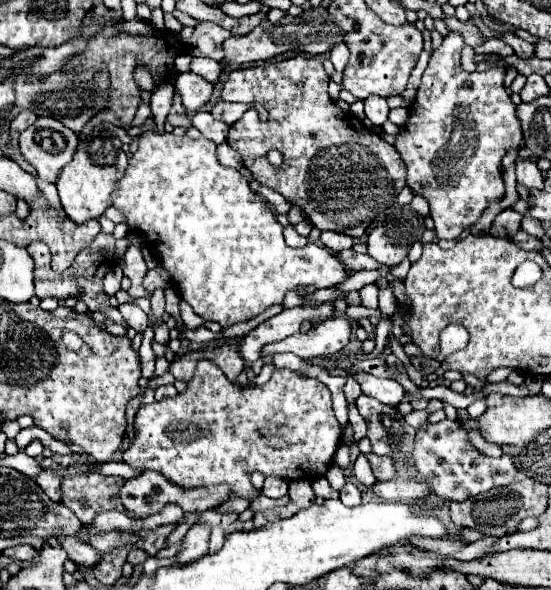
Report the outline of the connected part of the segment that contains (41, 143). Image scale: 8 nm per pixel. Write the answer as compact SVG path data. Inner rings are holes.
M38 117L20 133L20 153L38 171L38 177L54 183L60 169L72 161L78 135L52 117Z

